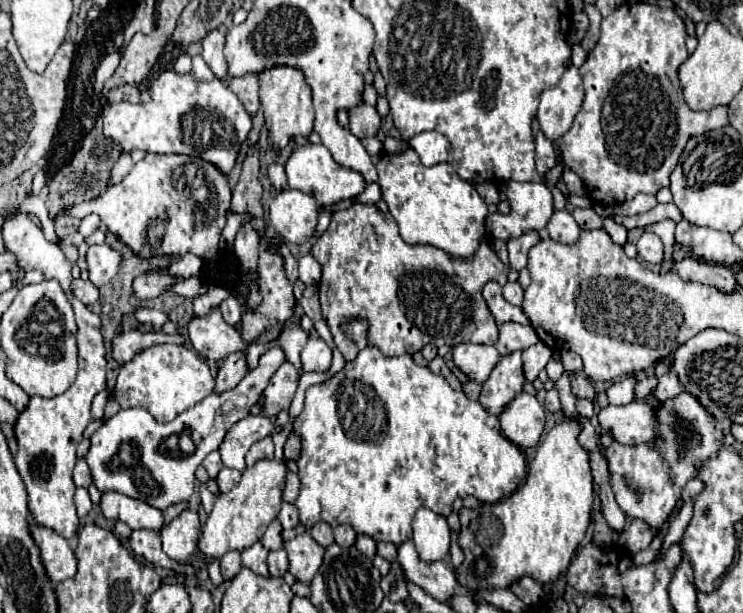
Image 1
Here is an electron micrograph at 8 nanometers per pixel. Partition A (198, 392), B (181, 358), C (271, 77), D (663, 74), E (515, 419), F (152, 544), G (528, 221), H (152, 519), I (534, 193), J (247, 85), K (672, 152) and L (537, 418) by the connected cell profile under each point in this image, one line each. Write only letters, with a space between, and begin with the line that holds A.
A B
C
D K
E L
F
G I
H
J

